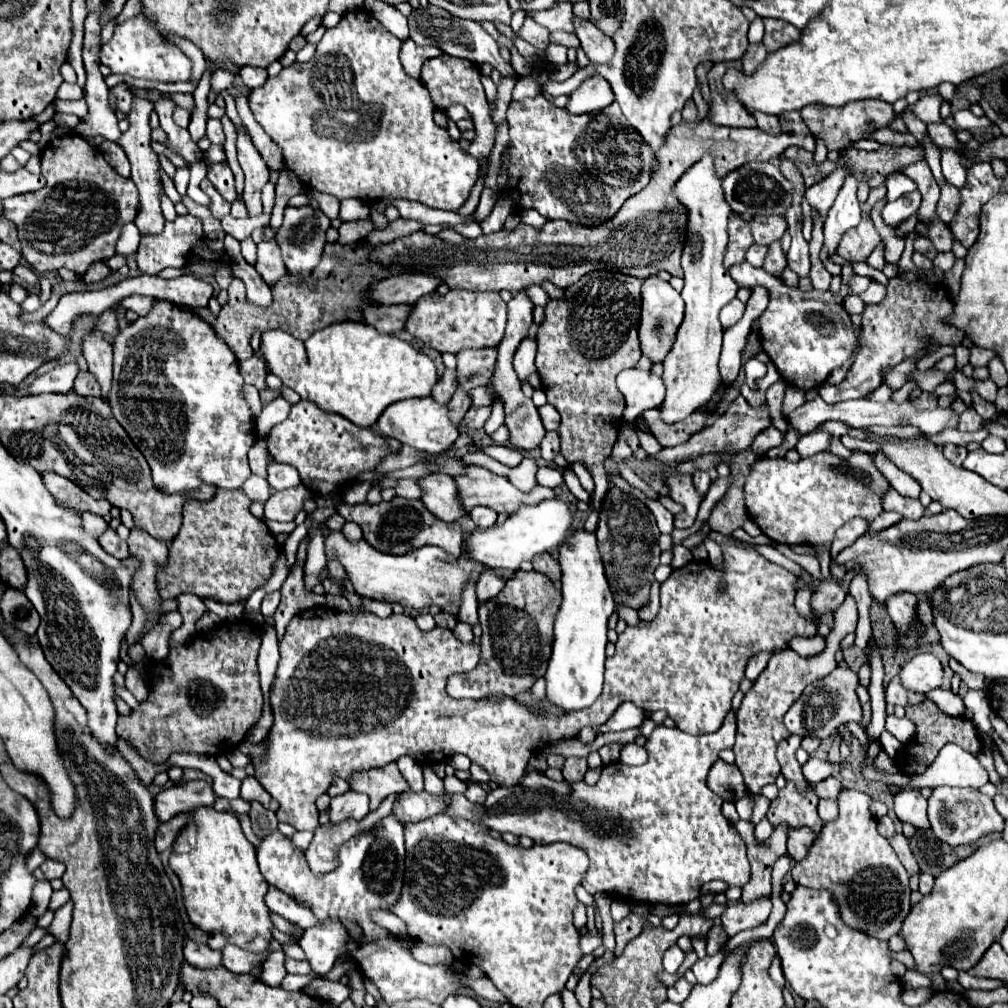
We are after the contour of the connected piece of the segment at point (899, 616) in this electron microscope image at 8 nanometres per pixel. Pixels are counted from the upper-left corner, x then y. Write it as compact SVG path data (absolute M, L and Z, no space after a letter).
M896 593L888 597L886 607L890 613L890 619L896 627L900 627L900 633L906 633L906 629L922 629L922 625L914 625L914 605L918 597L914 593Z

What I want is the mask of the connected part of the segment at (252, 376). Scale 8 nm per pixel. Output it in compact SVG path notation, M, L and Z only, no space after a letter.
M258 355L239 361L238 368L244 382L255 386L259 391L266 389L266 362Z

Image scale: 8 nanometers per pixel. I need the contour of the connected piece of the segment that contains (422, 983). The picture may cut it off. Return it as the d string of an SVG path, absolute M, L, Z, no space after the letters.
M394 815L384 817L378 827L346 841L338 851L338 867L324 875L314 875L306 863L304 851L280 831L262 837L256 847L262 877L288 897L306 903L318 919L298 941L312 969L328 973L336 959L350 955L358 969L376 983L388 1005L410 999L426 999L440 1005L448 995L464 989L458 981L460 973L444 963L426 965L416 961L410 949L402 947L400 941L392 941L394 935L388 929L372 921L372 911L390 911L398 903L404 883L404 853L404 827Z

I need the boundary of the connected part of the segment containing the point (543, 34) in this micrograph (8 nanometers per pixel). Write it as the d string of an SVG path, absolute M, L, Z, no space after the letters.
M526 17L522 29L514 33L516 39L524 39L524 41L528 41L530 45L534 45L534 47L538 47L538 49L546 49L546 47L548 47L548 35L550 35L550 31L544 29L544 27L540 27L540 25L538 25L534 19L530 19L530 17Z

